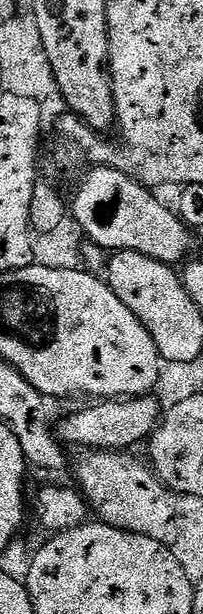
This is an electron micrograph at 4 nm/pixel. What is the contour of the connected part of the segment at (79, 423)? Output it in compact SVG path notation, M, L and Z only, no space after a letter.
M152 394L138 395L128 399L106 399L94 402L93 407L85 407L74 415L66 417L62 423L58 422L55 427L55 434L66 448L89 447L90 452L94 451L120 451L128 452L129 447L136 443L144 444L149 436L153 434L158 423L161 422L163 407Z

